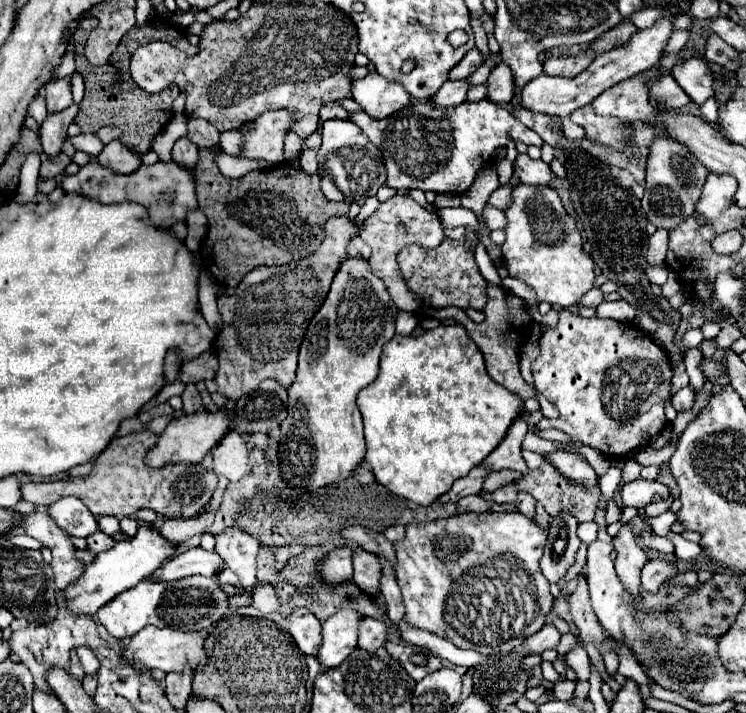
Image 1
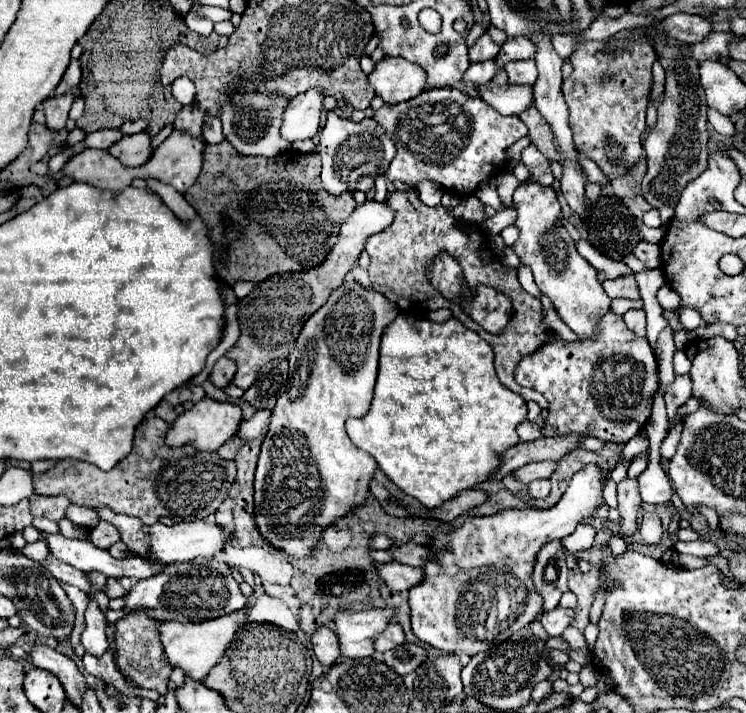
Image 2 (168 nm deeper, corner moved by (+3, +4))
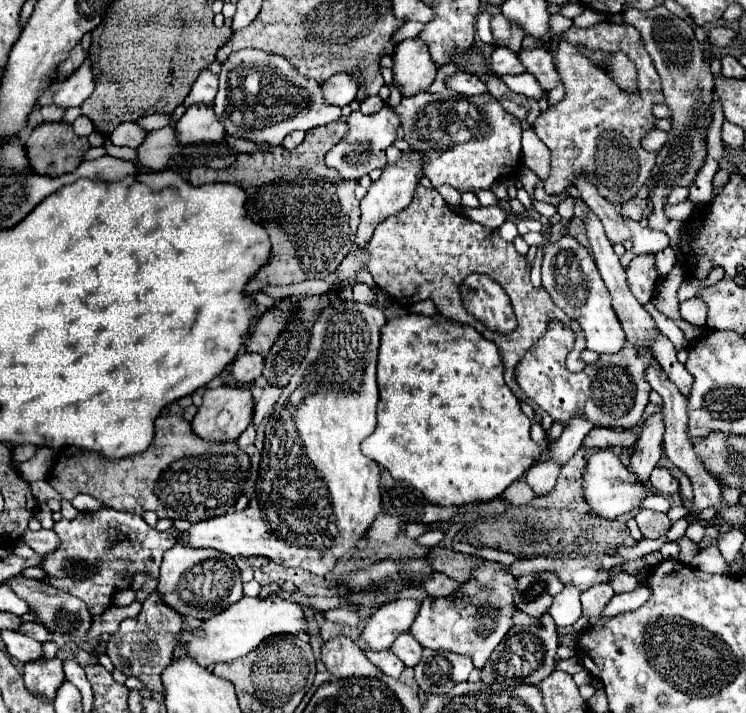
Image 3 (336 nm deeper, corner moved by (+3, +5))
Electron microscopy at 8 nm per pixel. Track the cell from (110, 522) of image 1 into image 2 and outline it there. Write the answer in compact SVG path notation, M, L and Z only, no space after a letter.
M71 506L67 510L67 518L79 526L85 526L85 528L93 528L97 522L99 522L99 514L95 510L89 510L85 506Z

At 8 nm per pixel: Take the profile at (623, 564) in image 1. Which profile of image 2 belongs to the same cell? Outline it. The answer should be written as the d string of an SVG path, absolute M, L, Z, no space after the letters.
M625 478L621 484L617 484L617 496L619 496L619 526L621 526L621 536L631 538L637 532L637 518L641 512L641 498L637 490L637 480Z

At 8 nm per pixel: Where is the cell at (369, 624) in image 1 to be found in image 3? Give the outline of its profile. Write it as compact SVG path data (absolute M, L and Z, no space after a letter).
M403 633L395 639L395 643L391 645L393 653L407 665L407 667L415 667L419 661L421 661L421 653L423 653L423 647L409 635L409 633Z

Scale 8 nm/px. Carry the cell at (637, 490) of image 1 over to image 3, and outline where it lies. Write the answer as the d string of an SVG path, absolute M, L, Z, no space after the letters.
M655 467L649 477L649 483L653 491L661 495L675 495L679 491L679 481L673 477L673 473L667 467Z

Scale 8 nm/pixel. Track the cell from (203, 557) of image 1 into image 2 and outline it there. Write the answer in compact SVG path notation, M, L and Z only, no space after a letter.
M43 534L45 542L49 546L49 552L65 562L71 564L77 570L83 572L103 572L105 576L129 576L129 578L149 578L155 576L157 572L163 572L167 566L165 564L149 564L143 558L125 558L125 560L117 560L113 558L107 550L101 550L97 546L93 546L89 540L71 540L65 538L63 534Z

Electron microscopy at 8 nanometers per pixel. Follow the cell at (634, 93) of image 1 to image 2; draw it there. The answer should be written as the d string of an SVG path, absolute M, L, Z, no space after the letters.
M711 32L701 42L689 44L689 56L697 62L703 60L717 60L721 56L727 56L727 44L729 44L729 32Z

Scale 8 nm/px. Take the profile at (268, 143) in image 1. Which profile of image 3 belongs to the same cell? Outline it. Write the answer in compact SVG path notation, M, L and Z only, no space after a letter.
M337 73L323 85L323 95L329 103L335 101L339 107L349 105L357 97L357 81L351 75Z

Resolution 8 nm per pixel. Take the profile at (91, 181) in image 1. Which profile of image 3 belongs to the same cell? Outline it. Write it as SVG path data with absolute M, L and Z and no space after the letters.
M195 105L185 111L175 127L181 143L217 143L225 137L213 105Z

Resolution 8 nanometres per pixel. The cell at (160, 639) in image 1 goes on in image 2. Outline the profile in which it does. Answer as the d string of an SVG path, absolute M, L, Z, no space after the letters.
M237 612L221 616L221 618L205 620L199 624L163 622L163 624L159 624L159 638L161 638L161 644L165 648L165 654L167 654L171 668L181 668L185 672L185 676L201 682L209 674L209 670L219 662L219 658L223 656L227 646L233 642L233 636L241 624L243 622L239 622Z

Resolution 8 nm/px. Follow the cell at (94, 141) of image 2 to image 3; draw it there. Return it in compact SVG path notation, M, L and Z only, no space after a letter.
M121 123L113 133L111 133L111 143L113 145L125 145L125 147L133 147L137 149L145 137L147 137L147 129L139 127L137 123Z

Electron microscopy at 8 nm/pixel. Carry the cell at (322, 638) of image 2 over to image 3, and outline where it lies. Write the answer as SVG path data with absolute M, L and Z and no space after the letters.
M335 637L327 641L321 651L321 661L335 679L347 677L375 677L383 673L367 659L365 651L357 647L349 637Z

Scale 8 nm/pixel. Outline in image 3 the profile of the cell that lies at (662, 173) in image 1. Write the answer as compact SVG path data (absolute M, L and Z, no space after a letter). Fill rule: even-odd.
M659 5L651 11L627 9L623 11L623 23L635 27L641 37L643 45L663 81L663 95L667 107L673 111L673 131L669 133L667 145L659 151L657 163L653 169L649 191L653 193L655 209L663 207L663 199L673 187L689 187L705 163L705 141L703 135L711 123L711 93L713 93L713 75L709 71L709 63L703 59L703 45L695 39L693 29L679 17L675 17L667 7ZM703 101L707 105L707 113L703 121L693 117L693 105Z

